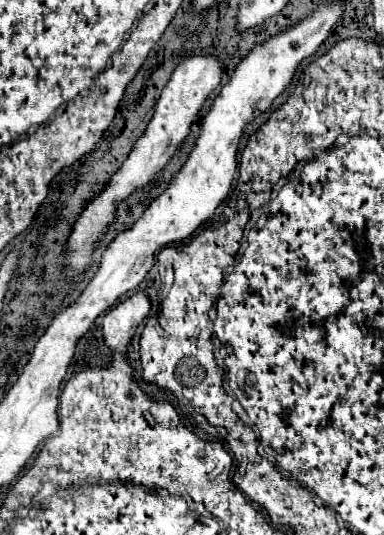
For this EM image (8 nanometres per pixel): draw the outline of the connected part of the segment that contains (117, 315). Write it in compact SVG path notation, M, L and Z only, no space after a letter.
M135 291L103 317L103 339L113 351L123 351L137 325L149 315L151 303L145 291Z

